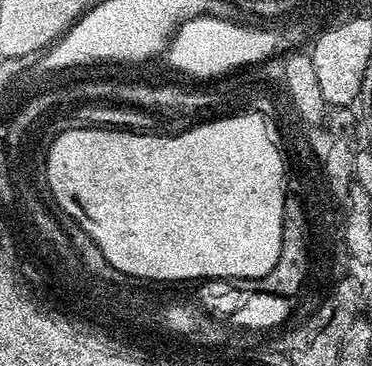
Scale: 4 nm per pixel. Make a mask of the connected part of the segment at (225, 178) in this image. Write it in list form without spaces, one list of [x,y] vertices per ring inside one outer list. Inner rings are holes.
[[[247,115],[239,120],[230,121],[226,120],[226,123],[211,123],[210,128],[202,129],[197,127],[195,131],[189,131],[188,134],[182,136],[181,139],[147,139],[141,140],[137,137],[129,136],[129,134],[112,134],[109,127],[103,126],[101,128],[84,128],[81,126],[75,126],[70,128],[67,132],[59,134],[55,140],[49,141],[51,148],[51,158],[48,159],[48,166],[51,168],[51,175],[54,178],[54,185],[58,191],[58,198],[53,203],[57,205],[59,209],[67,212],[75,221],[73,222],[77,227],[82,228],[94,240],[96,246],[105,246],[106,255],[104,258],[111,264],[115,270],[122,273],[127,273],[129,277],[137,278],[139,276],[142,280],[198,280],[201,276],[238,276],[242,280],[257,280],[258,277],[268,274],[268,270],[272,270],[272,266],[276,266],[276,258],[280,254],[280,242],[282,241],[282,211],[286,205],[286,177],[288,175],[288,168],[283,164],[283,159],[278,151],[276,145],[272,144],[272,139],[268,138],[268,130],[266,129],[267,121],[262,118],[261,115]]]

